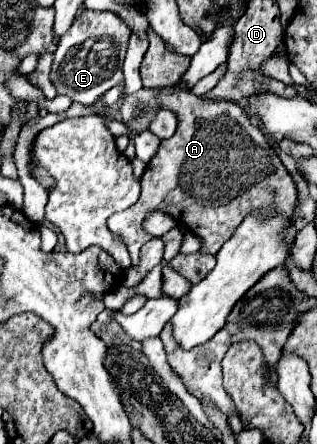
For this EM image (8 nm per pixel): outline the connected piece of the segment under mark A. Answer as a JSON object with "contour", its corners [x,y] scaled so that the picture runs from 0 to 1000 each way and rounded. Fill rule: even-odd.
{"contour":[[[508,200],[502,232],[558,259],[565,286],[539,313],[508,318],[495,349],[445,399],[445,444],[407,471],[344,489],[344,516],[375,529],[413,574],[413,601],[438,592],[438,561],[476,538],[445,511],[470,471],[539,484],[596,511],[634,543],[640,570],[685,570],[754,502],[811,466],[918,484],[937,457],[937,421],[893,376],[830,295],[804,286],[729,227],[659,227],[596,205]]]}

